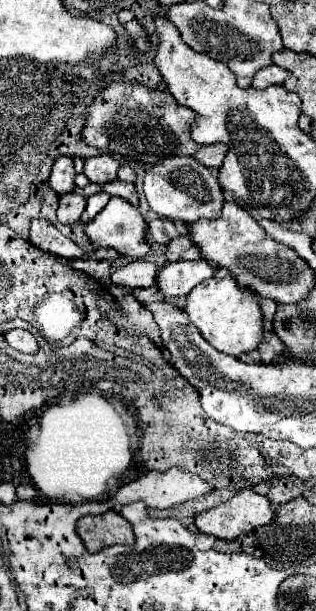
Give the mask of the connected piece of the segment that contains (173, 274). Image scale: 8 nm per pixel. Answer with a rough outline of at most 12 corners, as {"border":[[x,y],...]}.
{"border":[[208,260],[166,264],[156,278],[162,296],[186,296],[214,278]]}

